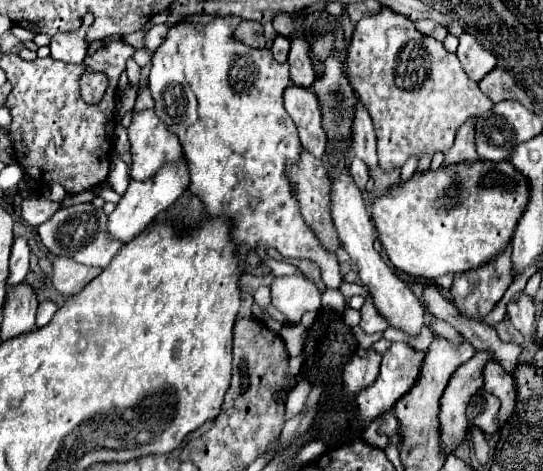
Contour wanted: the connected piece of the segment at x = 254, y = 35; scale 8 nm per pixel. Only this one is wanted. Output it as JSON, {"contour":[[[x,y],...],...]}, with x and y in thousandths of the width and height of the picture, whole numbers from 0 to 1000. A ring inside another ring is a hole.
{"contour":[[[449,42],[435,59],[431,81],[442,85],[446,93],[453,93],[453,98],[464,98],[464,102],[486,102],[490,98],[490,81],[483,72],[483,51],[475,51],[475,47],[460,47],[460,42],[453,47]]]}

